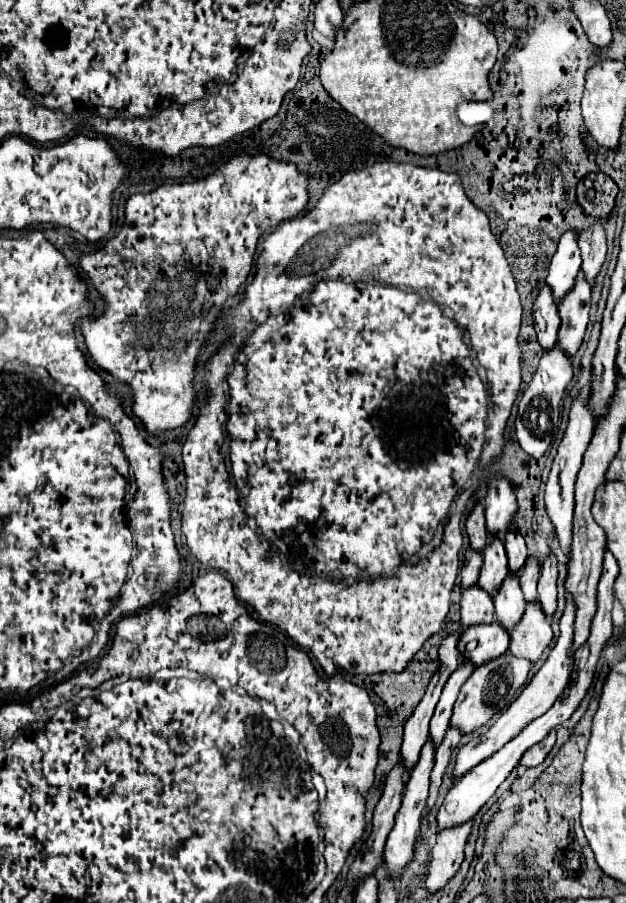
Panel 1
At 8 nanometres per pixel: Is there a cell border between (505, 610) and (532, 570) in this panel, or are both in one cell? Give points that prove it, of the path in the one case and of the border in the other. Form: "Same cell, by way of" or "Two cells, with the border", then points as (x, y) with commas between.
Two cells, with the border (518, 575), (520, 587), (523, 591), (523, 598), (526, 600), (527, 604)

